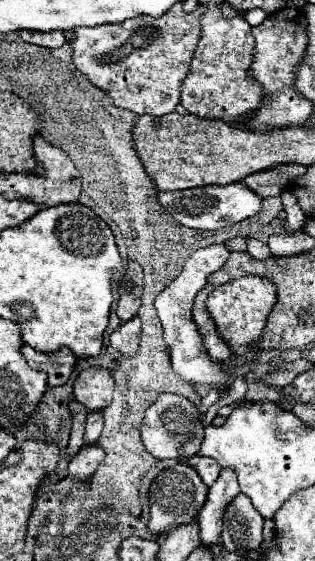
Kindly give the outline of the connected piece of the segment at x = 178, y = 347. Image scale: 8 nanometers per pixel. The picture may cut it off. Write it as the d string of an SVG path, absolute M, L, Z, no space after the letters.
M215 244L215 246L195 250L187 258L181 274L155 298L155 310L157 310L159 320L163 324L163 330L165 330L165 340L169 344L169 356L171 356L173 370L183 380L187 380L191 384L211 384L221 396L229 392L229 388L225 386L225 380L229 376L229 368L219 366L209 360L205 346L203 346L203 340L201 340L201 334L191 318L191 308L193 308L193 300L195 300L199 288L205 286L207 276L213 274L215 270L219 270L219 266L227 262L227 258L229 258L229 250L225 248L225 244Z

